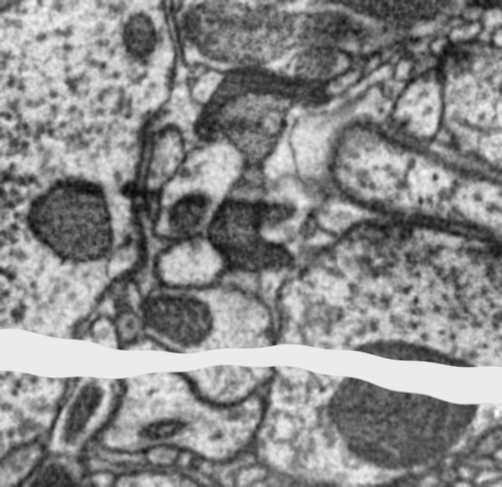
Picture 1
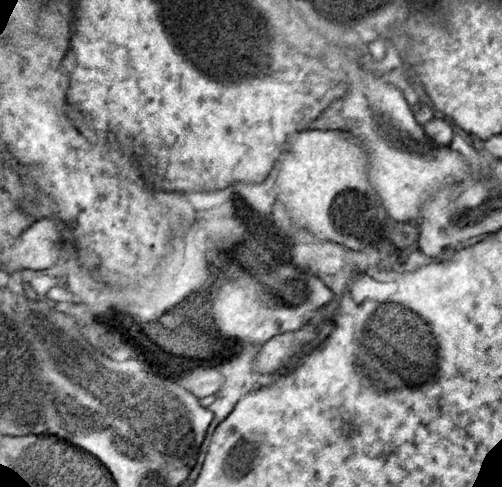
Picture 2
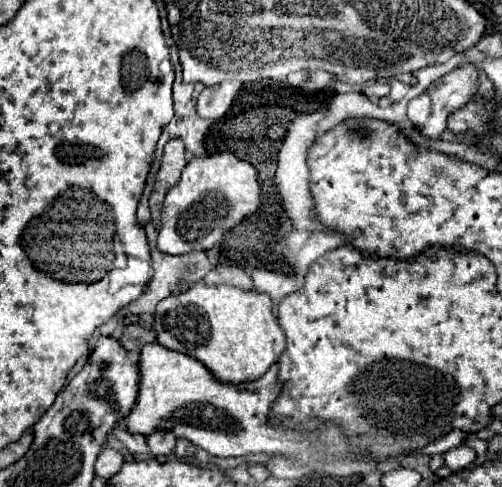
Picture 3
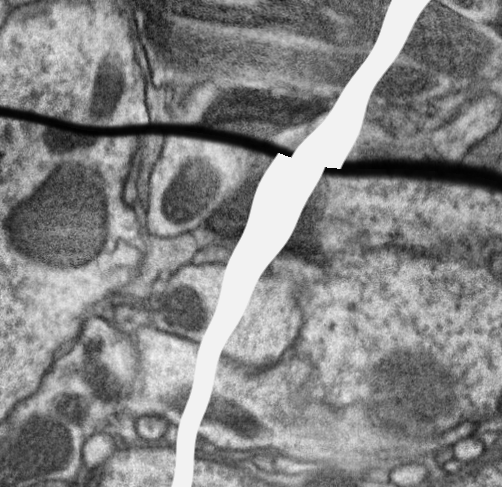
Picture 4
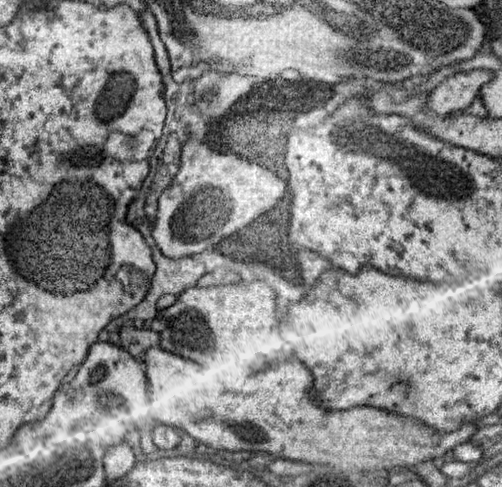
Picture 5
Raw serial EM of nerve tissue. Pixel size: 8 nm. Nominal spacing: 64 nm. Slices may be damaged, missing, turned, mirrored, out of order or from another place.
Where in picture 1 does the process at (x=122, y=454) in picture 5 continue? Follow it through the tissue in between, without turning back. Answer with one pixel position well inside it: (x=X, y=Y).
(x=105, y=480)

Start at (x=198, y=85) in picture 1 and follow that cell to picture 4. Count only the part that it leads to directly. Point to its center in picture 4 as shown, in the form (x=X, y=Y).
(x=189, y=104)

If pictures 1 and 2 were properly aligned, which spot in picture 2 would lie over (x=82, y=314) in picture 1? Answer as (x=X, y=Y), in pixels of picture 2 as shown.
(x=441, y=269)

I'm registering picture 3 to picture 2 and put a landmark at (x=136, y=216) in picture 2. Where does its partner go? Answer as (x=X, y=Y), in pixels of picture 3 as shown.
(x=361, y=200)

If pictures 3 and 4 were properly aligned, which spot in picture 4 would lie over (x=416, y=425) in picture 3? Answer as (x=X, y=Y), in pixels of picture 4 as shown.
(x=425, y=417)

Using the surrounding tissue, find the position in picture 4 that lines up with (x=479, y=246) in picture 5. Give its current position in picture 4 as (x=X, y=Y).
(x=501, y=220)

